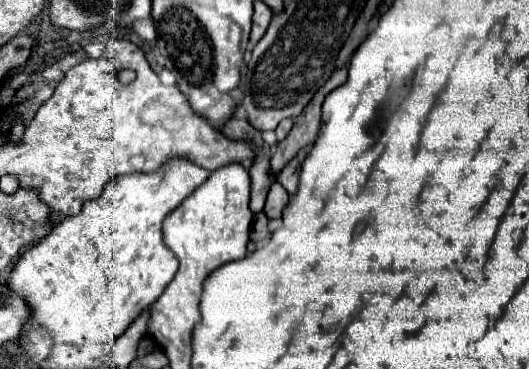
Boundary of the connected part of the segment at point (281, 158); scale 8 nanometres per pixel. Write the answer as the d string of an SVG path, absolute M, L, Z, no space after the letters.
M345 67L337 69L329 77L329 83L325 83L325 87L321 87L321 91L317 91L317 95L313 95L313 99L309 101L305 111L295 119L295 125L289 131L289 135L277 145L277 151L271 157L271 173L279 173L297 155L297 151L301 147L305 147L307 143L313 143L317 139L317 131L321 127L321 105L323 105L323 99L333 89L343 85L345 81L347 81L347 69Z

